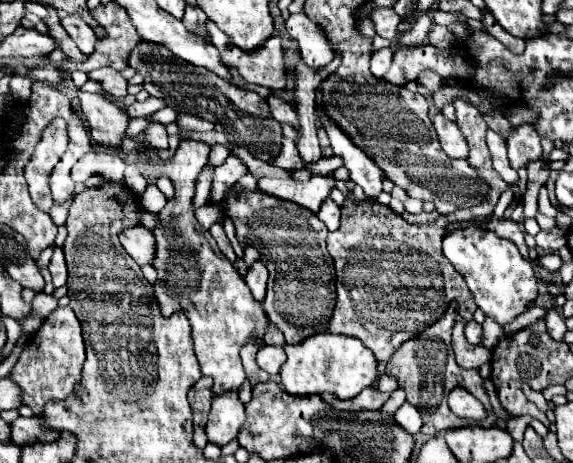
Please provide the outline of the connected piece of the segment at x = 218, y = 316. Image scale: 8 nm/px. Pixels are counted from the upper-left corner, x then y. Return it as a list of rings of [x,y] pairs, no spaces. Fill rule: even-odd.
[[[181,140],[181,146],[173,154],[173,158],[153,166],[151,178],[169,178],[175,188],[175,196],[169,198],[167,206],[159,212],[159,224],[153,230],[153,236],[157,240],[153,268],[161,276],[159,282],[153,284],[153,288],[155,302],[159,304],[165,318],[177,312],[177,308],[185,310],[185,316],[191,324],[193,350],[199,360],[201,372],[213,378],[213,394],[221,394],[227,390],[239,390],[239,386],[243,384],[245,372],[241,366],[239,350],[249,336],[265,336],[267,318],[263,308],[253,300],[245,280],[221,254],[209,230],[201,228],[195,218],[195,182],[201,168],[207,164],[209,152],[211,148],[203,142]]]

